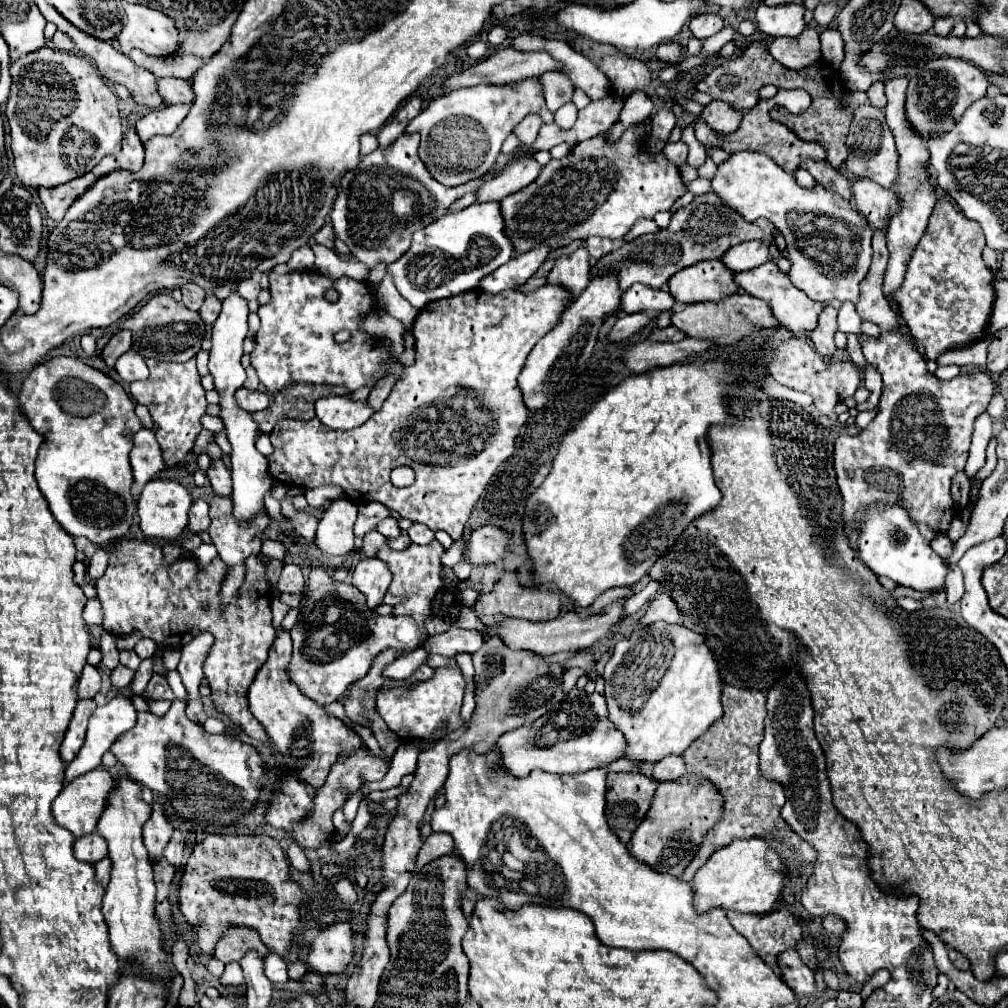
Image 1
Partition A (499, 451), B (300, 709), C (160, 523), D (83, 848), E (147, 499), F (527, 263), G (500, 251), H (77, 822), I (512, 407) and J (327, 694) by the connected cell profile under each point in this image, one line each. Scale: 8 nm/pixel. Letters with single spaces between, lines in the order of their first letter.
A I
B
C E
D
F
G
H
J

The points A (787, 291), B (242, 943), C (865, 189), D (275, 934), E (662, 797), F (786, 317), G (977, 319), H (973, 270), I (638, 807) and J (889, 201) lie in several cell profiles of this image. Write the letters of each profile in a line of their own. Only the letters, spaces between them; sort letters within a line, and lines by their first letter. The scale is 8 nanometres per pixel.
A F
B
C J
D
E
G H
I

